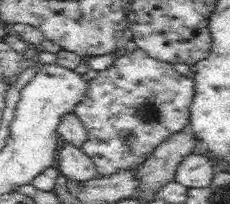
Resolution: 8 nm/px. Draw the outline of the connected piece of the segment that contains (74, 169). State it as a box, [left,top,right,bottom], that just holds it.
[56,142,99,182]

